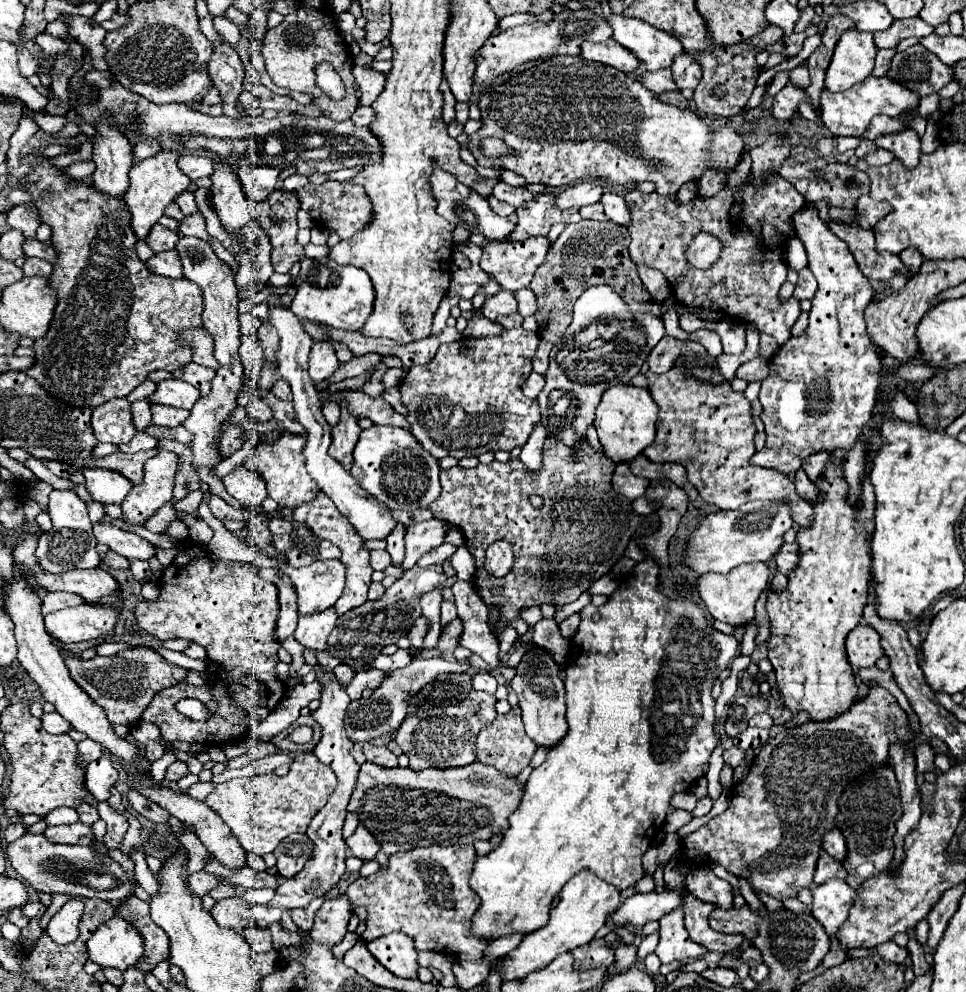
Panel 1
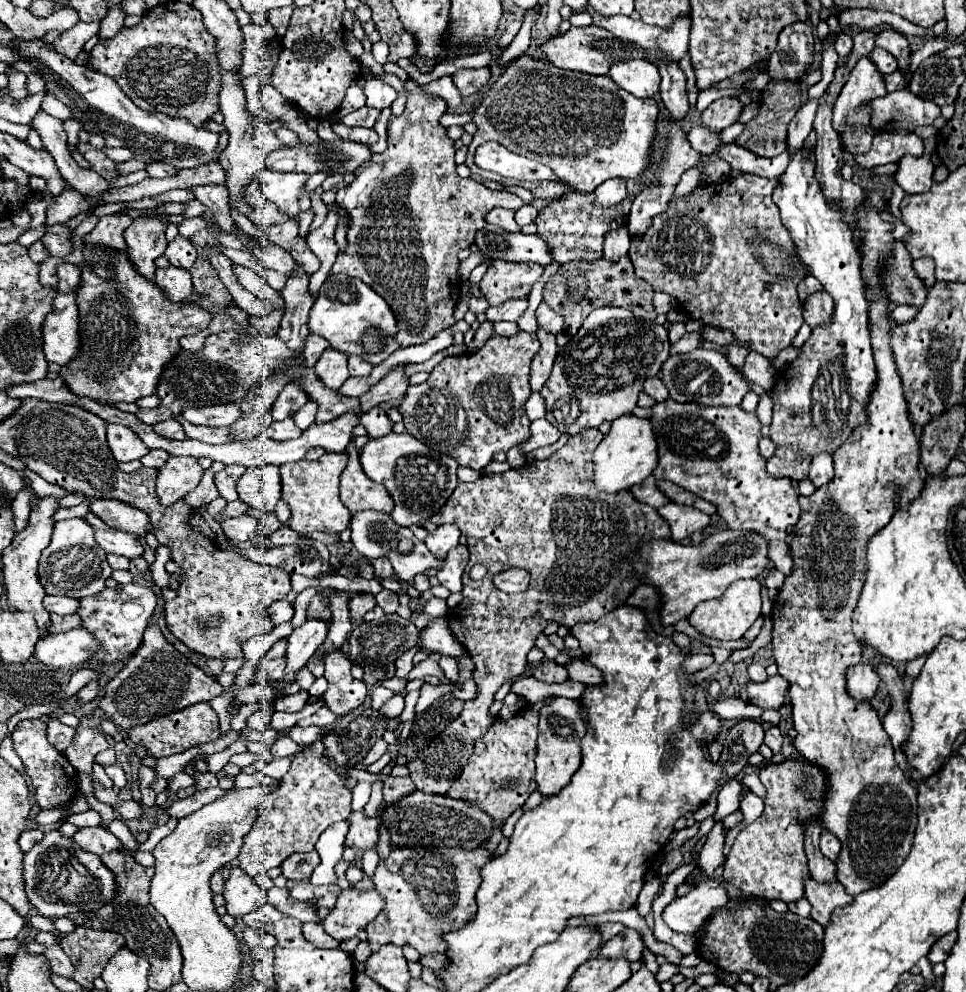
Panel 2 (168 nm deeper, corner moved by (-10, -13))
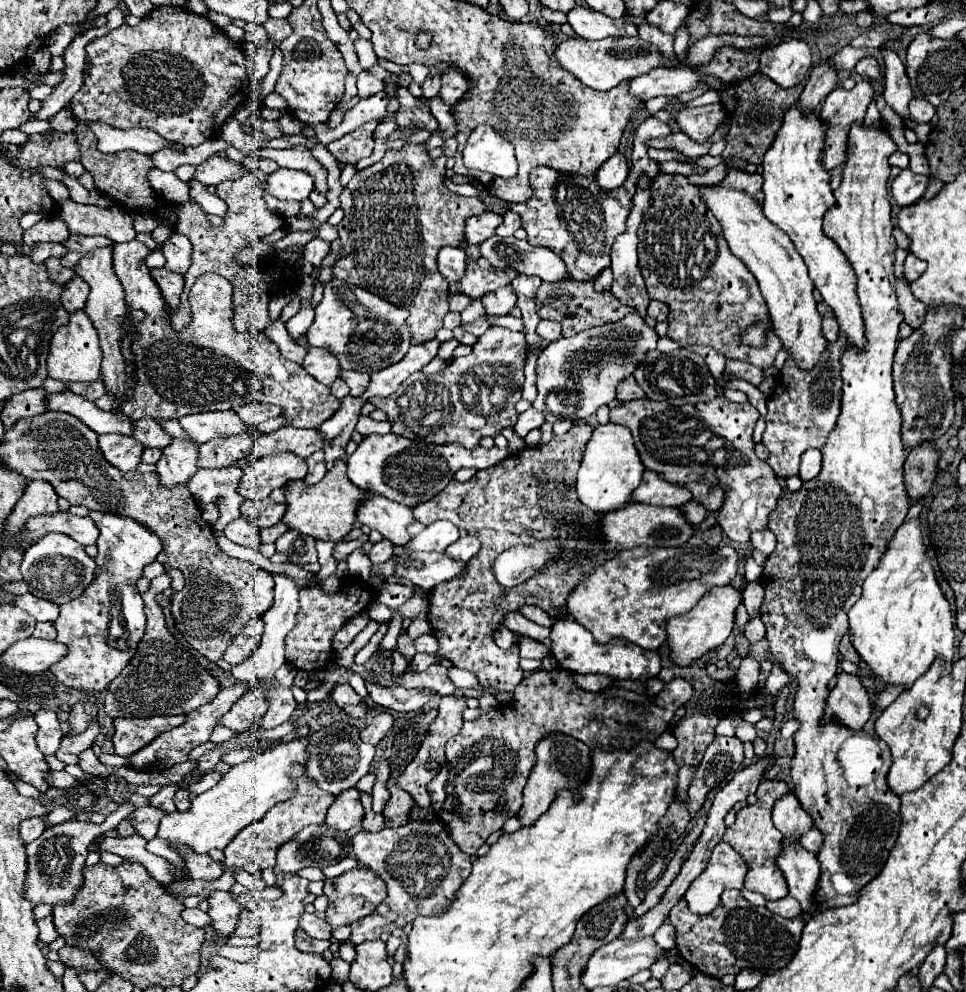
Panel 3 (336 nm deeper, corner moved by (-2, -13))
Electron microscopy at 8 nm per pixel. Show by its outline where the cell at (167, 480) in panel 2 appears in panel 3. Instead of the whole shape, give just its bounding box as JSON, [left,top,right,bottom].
[158,437,198,487]

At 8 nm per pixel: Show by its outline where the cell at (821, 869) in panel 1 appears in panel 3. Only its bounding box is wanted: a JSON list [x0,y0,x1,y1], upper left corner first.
[772,791,812,837]

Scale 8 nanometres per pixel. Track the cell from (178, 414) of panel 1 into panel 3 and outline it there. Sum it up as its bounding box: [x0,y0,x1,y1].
[132,419,172,449]

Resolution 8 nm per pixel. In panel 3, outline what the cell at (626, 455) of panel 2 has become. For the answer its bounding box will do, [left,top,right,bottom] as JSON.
[576,423,644,513]

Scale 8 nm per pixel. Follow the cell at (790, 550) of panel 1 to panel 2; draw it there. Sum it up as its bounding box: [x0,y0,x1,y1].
[770,541,794,575]

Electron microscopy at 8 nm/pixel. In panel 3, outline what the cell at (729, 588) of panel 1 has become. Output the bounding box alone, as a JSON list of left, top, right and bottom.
[666,585,740,667]

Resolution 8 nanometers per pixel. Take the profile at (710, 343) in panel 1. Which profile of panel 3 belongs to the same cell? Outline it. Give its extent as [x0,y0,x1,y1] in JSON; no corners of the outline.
[726,361,764,385]

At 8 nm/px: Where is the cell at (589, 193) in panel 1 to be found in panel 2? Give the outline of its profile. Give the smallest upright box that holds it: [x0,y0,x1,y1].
[594,179,626,207]

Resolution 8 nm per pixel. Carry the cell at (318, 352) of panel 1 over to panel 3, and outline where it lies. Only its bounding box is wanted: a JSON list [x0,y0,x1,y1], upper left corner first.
[302,347,340,385]

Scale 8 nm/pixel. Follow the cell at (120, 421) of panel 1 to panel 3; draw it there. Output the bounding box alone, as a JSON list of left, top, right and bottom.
[98,435,144,473]

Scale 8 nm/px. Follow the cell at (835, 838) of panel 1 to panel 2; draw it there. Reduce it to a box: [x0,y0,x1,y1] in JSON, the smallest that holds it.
[820,829,842,861]

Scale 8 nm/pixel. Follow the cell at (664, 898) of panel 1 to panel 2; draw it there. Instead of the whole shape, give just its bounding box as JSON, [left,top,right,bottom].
[662,879,728,933]

